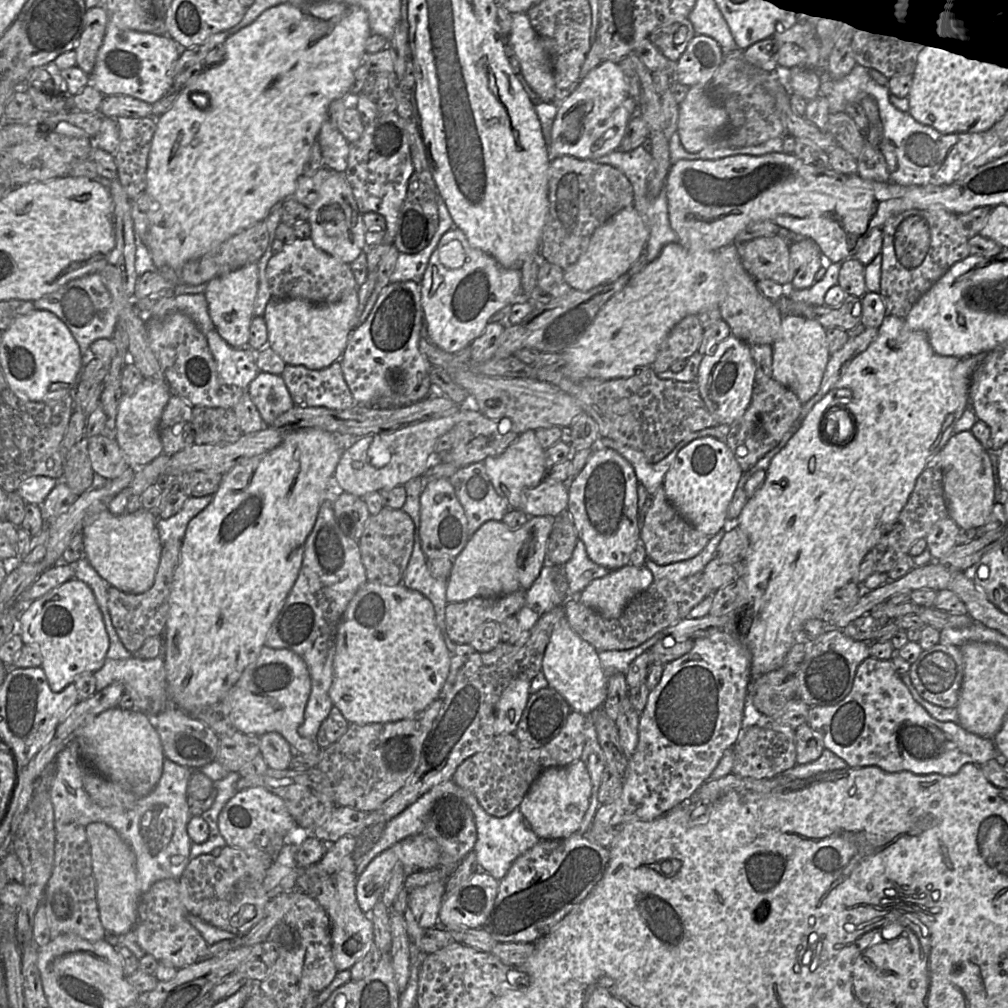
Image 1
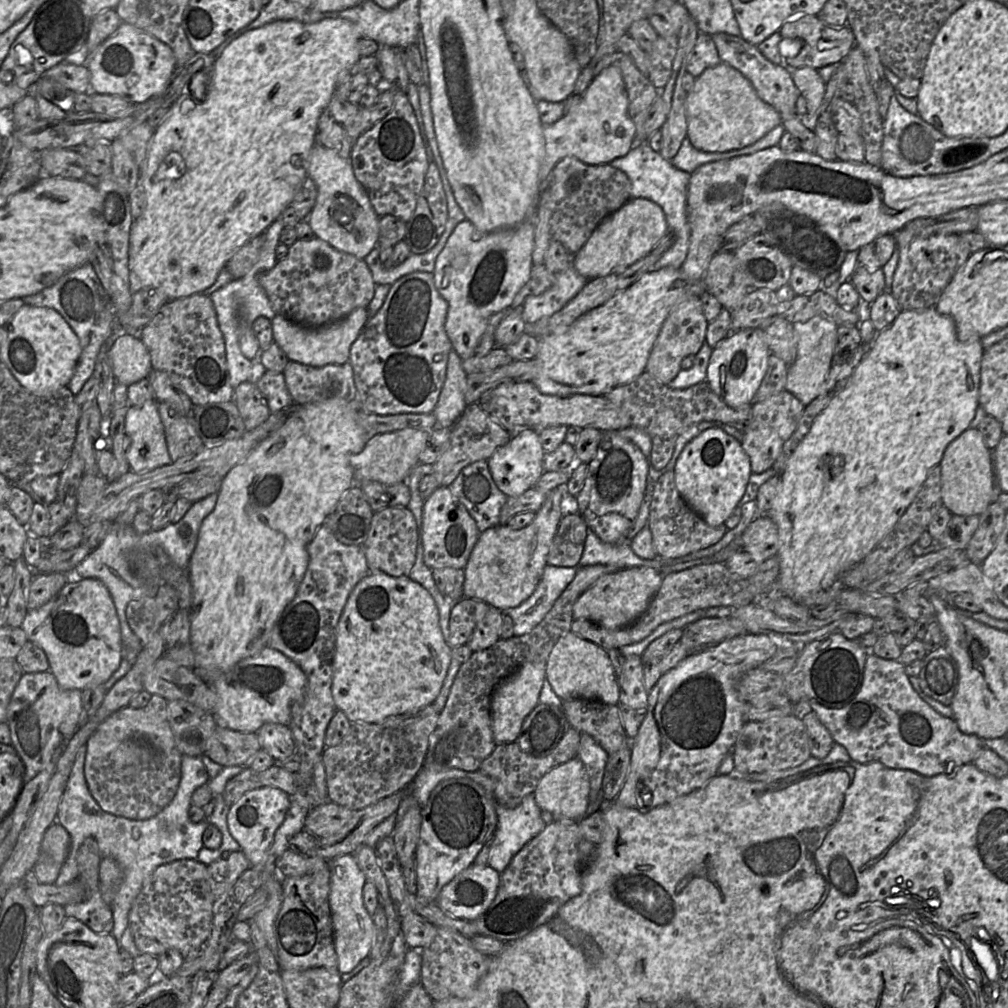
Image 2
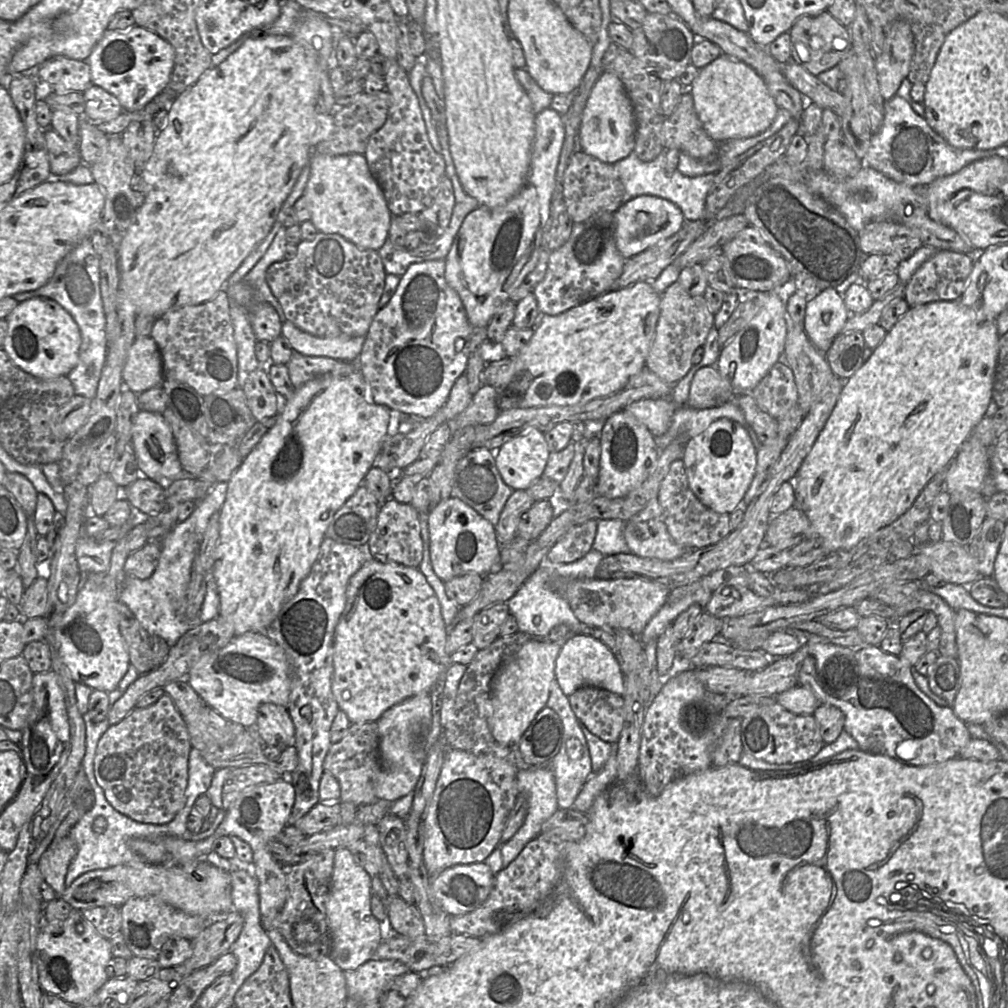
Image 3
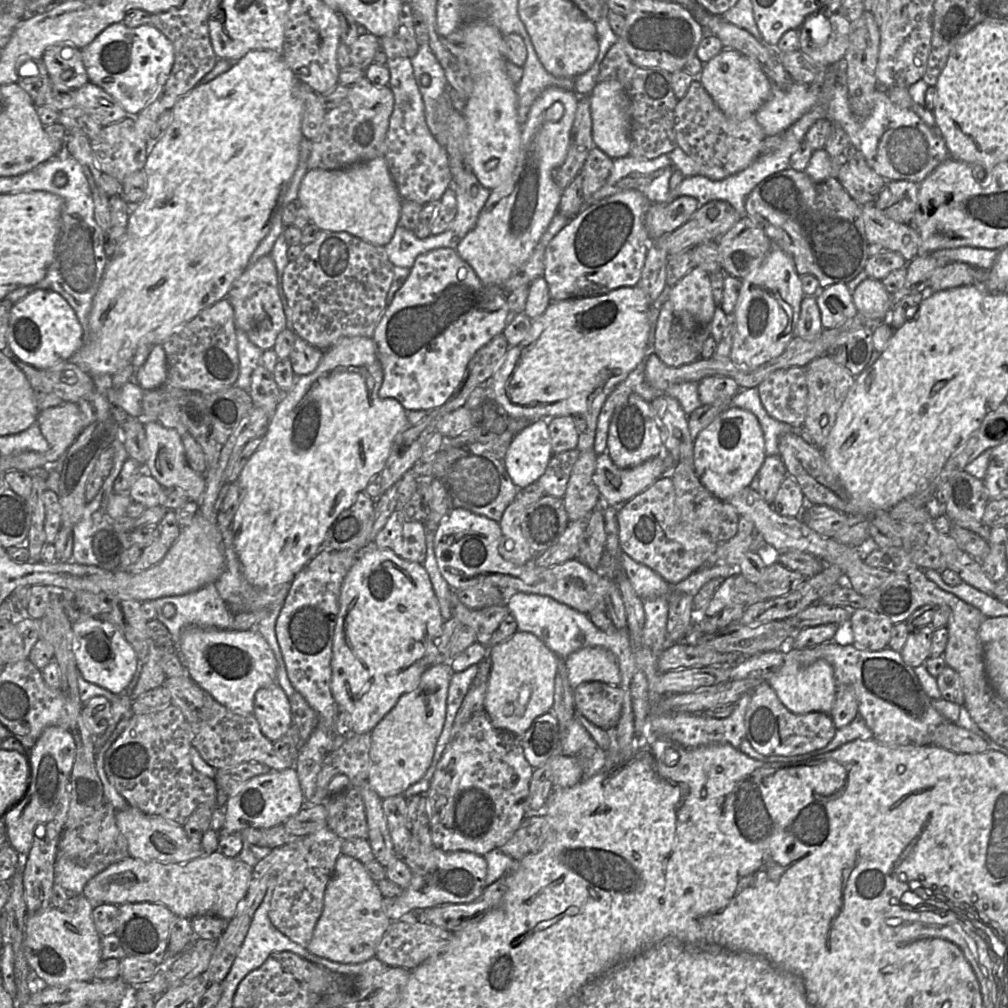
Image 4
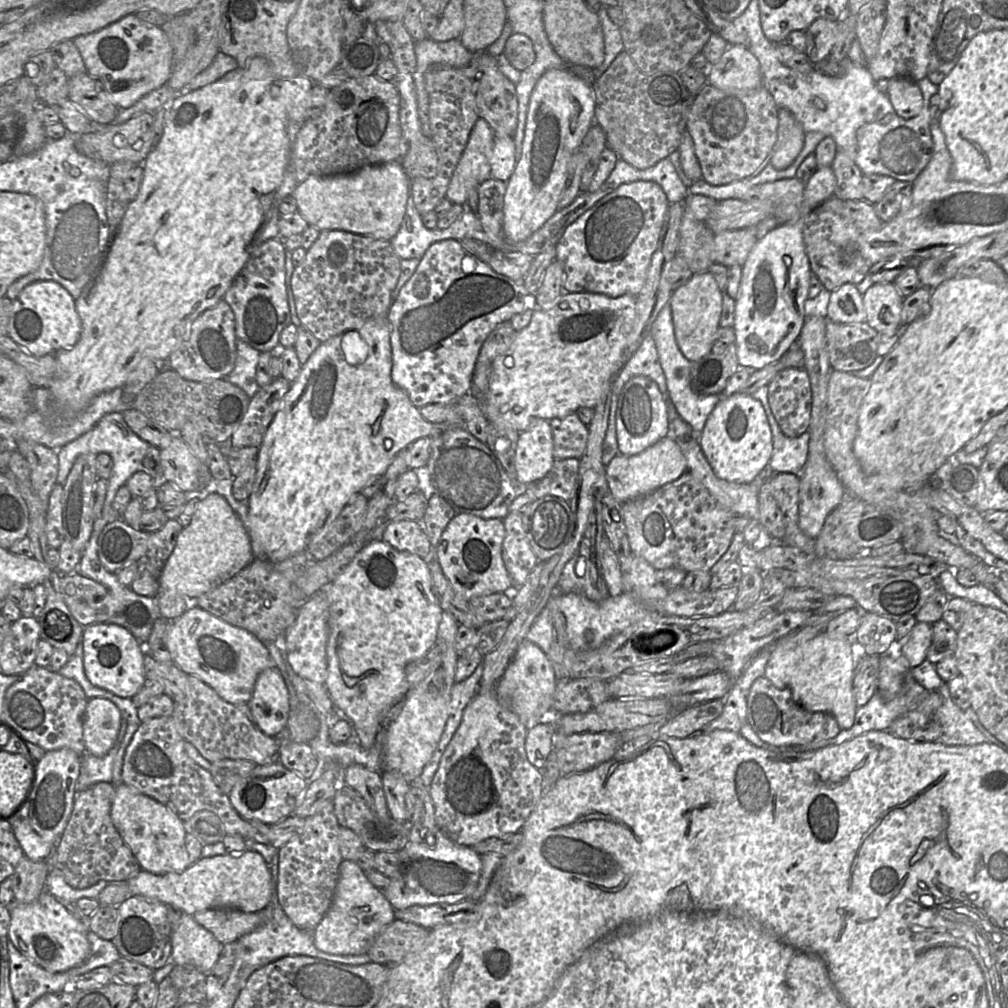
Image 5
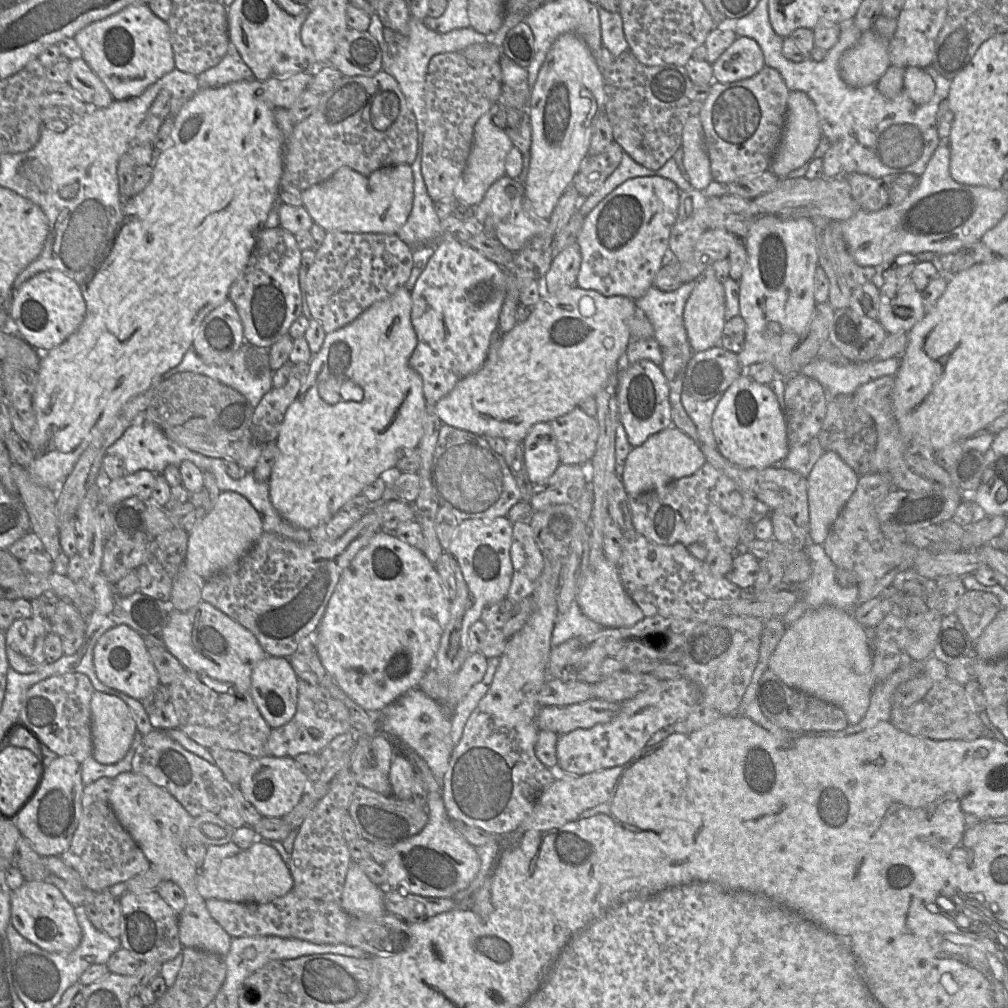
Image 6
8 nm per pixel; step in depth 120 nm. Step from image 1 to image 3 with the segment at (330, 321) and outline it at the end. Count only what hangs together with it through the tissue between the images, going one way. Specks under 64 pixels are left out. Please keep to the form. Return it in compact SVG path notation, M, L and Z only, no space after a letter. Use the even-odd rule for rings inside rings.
M288 320L282 323L281 336L289 341L295 352L302 355L328 357L347 362L357 362L365 341L364 336L339 338L313 336Z

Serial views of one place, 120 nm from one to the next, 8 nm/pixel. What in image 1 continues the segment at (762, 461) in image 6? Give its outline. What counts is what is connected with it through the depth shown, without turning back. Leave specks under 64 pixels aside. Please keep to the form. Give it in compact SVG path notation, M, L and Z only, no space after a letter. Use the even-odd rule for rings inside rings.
M702 437L682 448L666 473L662 486L667 500L695 529L708 537L723 530L728 506L743 471L723 441Z

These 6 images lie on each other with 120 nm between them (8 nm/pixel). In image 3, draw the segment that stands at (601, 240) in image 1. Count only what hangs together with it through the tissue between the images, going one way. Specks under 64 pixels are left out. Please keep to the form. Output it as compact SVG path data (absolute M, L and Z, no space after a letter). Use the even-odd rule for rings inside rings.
M652 195L637 196L623 203L614 212L616 247L625 259L630 259L676 234L684 222L681 209L671 201Z

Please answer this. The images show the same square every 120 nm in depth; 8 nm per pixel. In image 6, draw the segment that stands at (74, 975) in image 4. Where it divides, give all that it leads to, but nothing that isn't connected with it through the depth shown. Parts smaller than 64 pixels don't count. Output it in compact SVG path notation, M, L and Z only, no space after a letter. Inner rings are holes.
M27 881L11 891L10 923L18 933L31 943L48 952L68 953L81 941L82 931L75 909L61 891L45 881Z

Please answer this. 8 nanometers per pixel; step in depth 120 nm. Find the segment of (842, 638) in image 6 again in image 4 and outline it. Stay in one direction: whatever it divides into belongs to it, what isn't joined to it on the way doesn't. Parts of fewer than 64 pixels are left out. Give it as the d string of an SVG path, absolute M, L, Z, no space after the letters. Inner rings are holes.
M819 659L808 666L785 665L767 674L767 682L774 689L782 704L792 713L805 714L831 712L837 684L833 667L824 659Z

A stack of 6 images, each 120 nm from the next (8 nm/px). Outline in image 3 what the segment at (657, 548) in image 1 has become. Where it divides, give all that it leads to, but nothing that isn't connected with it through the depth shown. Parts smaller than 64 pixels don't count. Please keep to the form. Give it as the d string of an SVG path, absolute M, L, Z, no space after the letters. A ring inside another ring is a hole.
M683 460L674 461L661 483L658 501L667 530L675 542L687 549L700 549L725 539L730 533L730 514L717 513L696 497L689 487Z

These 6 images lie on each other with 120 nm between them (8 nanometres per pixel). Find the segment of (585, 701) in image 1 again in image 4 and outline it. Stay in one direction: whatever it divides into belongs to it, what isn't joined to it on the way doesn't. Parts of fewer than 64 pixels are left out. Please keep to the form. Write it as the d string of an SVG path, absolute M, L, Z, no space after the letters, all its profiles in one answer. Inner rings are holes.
M599 646L584 647L564 660L572 689L584 682L599 681L619 686L621 673L615 656Z

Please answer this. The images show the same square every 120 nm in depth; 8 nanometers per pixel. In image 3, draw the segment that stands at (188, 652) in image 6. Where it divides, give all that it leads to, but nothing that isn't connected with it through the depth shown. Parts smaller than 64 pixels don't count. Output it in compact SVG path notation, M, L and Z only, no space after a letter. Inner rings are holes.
M247 632L234 636L223 648L202 656L190 669L187 681L206 704L225 719L245 727L254 727L261 704L274 703L284 707L288 706L291 691L291 666L284 650L265 634Z

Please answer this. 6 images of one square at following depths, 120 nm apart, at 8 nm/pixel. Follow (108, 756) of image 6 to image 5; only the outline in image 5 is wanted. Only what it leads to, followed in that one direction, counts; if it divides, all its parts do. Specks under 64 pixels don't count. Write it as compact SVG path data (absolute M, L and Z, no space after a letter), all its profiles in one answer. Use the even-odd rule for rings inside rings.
M89 699L83 721L86 754L105 756L118 742L121 723L122 713L112 701Z

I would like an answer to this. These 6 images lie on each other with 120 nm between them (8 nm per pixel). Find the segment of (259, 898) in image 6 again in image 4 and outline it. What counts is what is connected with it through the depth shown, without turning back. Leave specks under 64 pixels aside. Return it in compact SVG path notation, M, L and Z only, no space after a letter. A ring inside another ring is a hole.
M218 851L180 864L147 862L129 856L92 877L82 895L93 905L153 902L187 919L214 916L230 920L247 894L252 871L253 867L238 857L227 857Z

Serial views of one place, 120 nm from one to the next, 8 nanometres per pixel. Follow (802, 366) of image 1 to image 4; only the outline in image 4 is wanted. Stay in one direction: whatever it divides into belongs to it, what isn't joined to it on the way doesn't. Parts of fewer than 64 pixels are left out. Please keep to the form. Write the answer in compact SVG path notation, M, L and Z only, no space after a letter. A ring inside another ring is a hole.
M847 284L825 288L816 298L816 302L825 330L837 328L858 314Z

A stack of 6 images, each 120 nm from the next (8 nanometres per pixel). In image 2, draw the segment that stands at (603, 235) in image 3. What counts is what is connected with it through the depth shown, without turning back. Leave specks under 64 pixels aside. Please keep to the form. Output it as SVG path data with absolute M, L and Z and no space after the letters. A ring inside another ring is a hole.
M571 264L555 274L555 283L544 293L528 296L521 306L525 323L532 324L561 310L587 284L588 279L580 275Z

